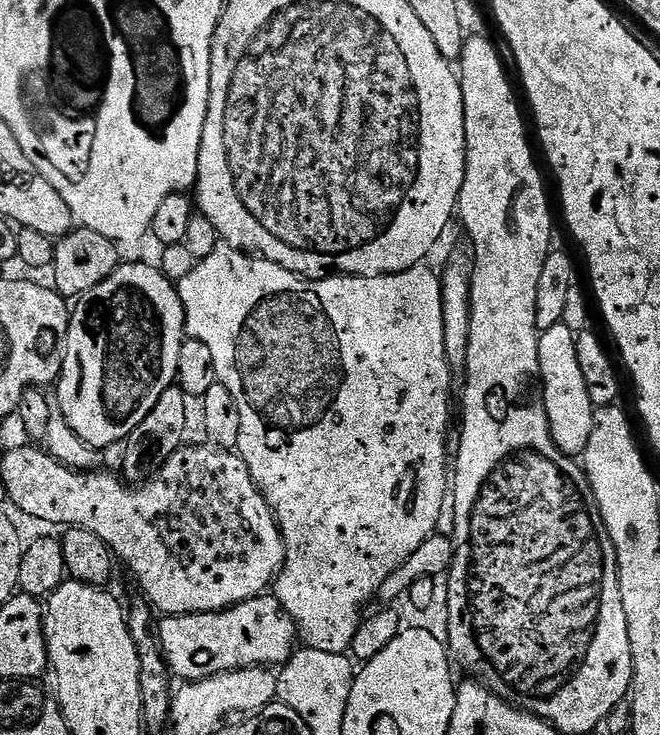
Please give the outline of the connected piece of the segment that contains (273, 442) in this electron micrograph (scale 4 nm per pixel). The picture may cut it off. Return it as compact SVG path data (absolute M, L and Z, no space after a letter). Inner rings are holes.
M220 242L209 257L196 263L194 270L190 270L190 274L186 274L186 278L182 278L178 282L178 291L180 301L184 303L185 333L191 339L206 342L210 355L214 357L217 381L224 384L226 390L230 390L230 394L234 394L234 402L238 402L238 414L242 418L242 426L236 443L238 455L246 462L254 482L260 488L260 493L266 498L268 505L272 507L272 513L276 516L276 523L280 525L280 532L284 535L284 566L280 570L280 575L274 581L274 595L279 600L280 605L290 614L290 618L296 624L299 639L307 647L314 650L326 650L330 654L347 653L351 649L354 636L361 626L362 617L365 615L364 607L372 599L374 601L377 599L380 587L386 582L386 578L390 578L390 574L394 574L394 570L398 570L398 566L402 566L402 562L406 562L406 558L410 558L410 554L414 554L414 550L418 550L418 546L422 546L422 542L426 542L426 538L430 538L437 531L436 523L440 520L440 511L443 510L444 504L446 508L446 497L450 492L448 423L452 420L452 376L454 376L454 369L449 366L446 356L446 334L442 324L442 302L444 299L440 289L440 276L437 273L432 273L428 266L417 266L407 268L404 272L395 272L393 276L342 276L337 274L327 276L324 280L308 280L305 276L294 274L274 262L257 258L252 254L245 254L238 248L231 248L229 244Z

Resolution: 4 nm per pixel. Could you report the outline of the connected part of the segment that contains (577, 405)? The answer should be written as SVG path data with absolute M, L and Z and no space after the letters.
M564 323L550 326L550 330L540 333L538 342L538 362L540 379L544 386L544 405L550 422L550 434L567 456L583 457L590 442L590 434L596 425L594 409L590 402L590 390L586 390L586 378L582 376L582 365L578 362L576 349L577 333L571 332Z

